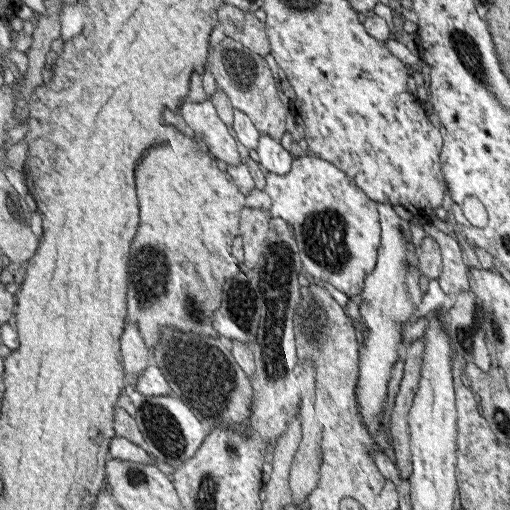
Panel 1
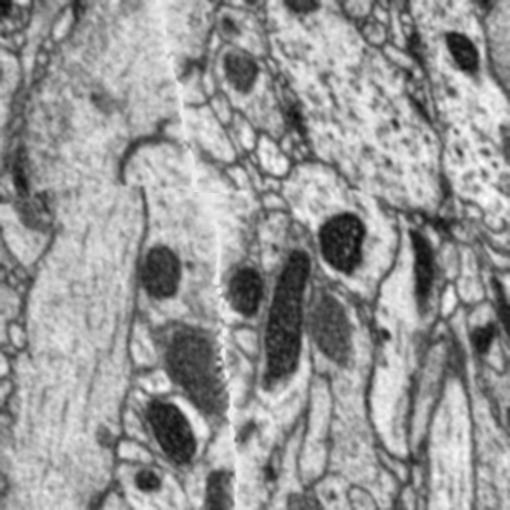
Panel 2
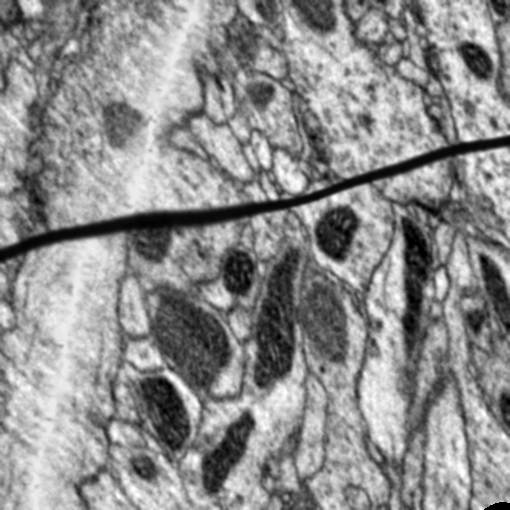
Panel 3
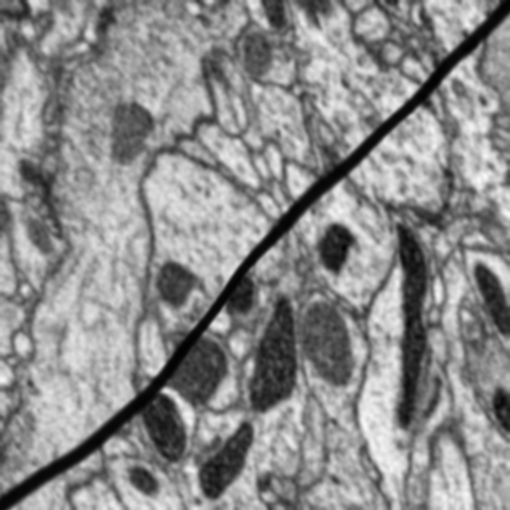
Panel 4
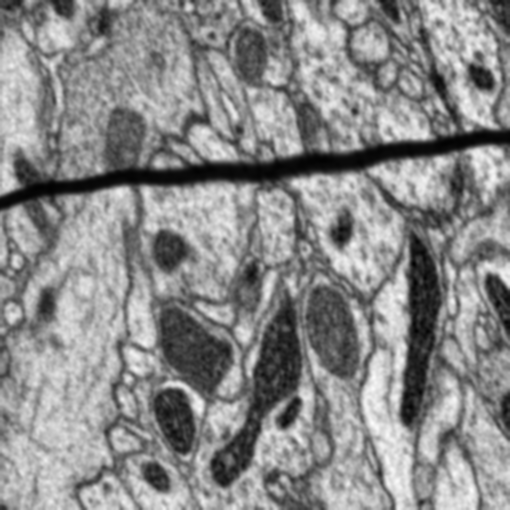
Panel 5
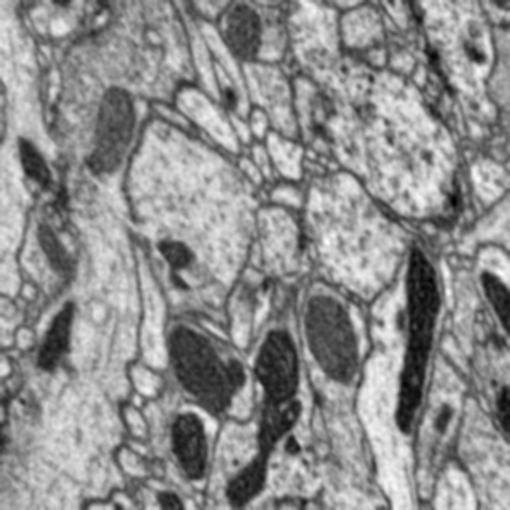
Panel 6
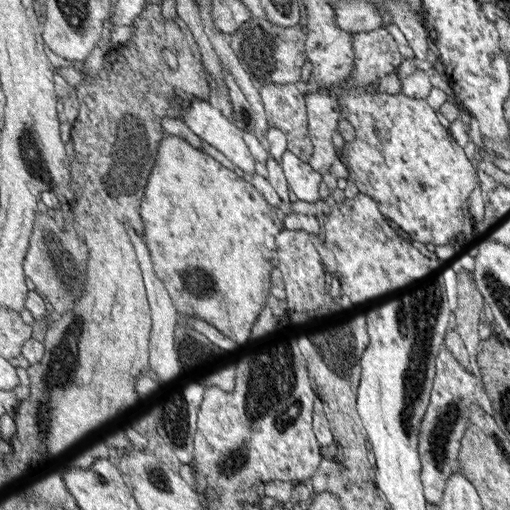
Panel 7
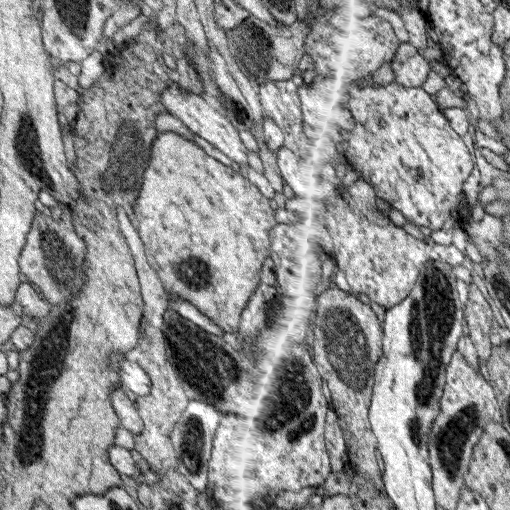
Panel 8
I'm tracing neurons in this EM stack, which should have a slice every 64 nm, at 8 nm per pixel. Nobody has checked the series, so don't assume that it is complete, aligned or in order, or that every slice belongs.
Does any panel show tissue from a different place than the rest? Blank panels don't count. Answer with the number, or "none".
none

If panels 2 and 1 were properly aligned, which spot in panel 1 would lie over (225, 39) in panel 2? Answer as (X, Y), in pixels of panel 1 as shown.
(230, 38)

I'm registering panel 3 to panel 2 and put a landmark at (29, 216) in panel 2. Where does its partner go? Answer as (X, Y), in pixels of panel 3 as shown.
(21, 230)

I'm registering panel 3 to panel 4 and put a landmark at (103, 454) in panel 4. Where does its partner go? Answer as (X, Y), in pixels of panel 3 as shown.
(112, 447)

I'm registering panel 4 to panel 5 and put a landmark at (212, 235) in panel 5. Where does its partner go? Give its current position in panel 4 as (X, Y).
(227, 272)

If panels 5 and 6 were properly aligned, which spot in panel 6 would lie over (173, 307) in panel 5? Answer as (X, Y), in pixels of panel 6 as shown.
(182, 327)

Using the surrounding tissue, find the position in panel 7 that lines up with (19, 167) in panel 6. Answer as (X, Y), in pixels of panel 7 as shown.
(16, 164)

